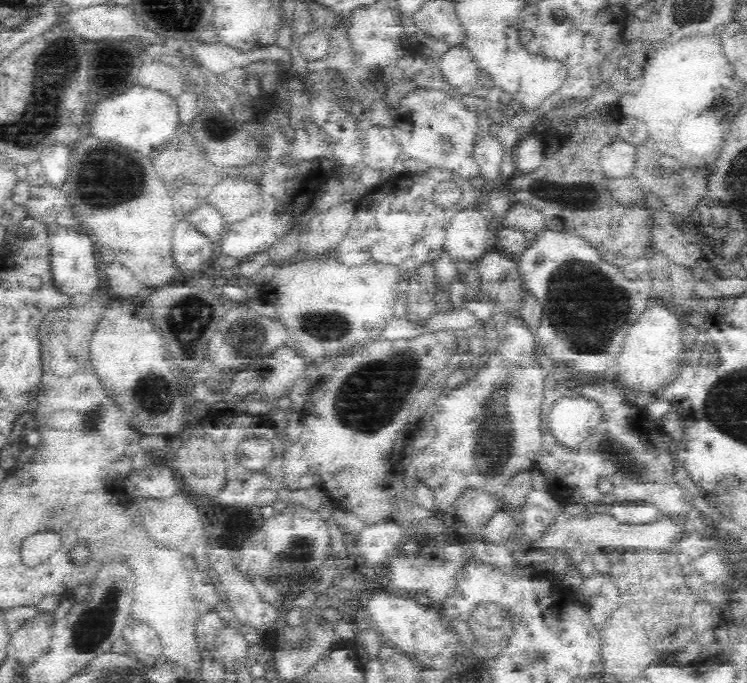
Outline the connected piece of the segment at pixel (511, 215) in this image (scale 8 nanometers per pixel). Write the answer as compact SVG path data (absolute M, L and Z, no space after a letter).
M512 204L499 226L508 227L535 236L545 229L544 213L528 204Z

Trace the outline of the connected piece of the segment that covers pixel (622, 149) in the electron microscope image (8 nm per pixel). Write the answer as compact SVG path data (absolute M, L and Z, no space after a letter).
M622 139L605 144L600 149L599 163L606 178L622 178L632 172L636 160L635 146Z

